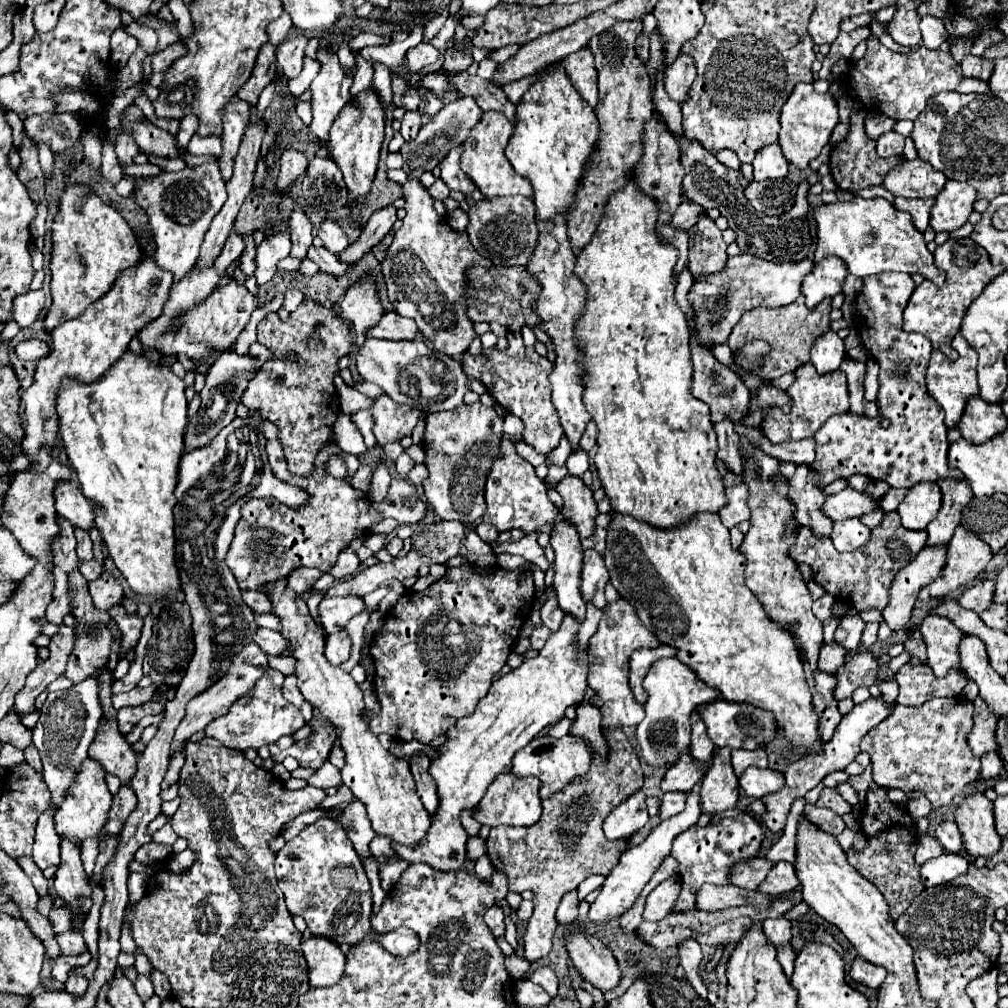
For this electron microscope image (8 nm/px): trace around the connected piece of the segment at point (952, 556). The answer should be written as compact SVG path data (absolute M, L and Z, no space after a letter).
M956 527L954 537L948 543L946 569L942 571L940 579L930 583L920 593L920 599L944 599L950 593L956 593L962 585L974 581L990 563L990 559L990 545L986 545L982 539L978 539L964 527Z

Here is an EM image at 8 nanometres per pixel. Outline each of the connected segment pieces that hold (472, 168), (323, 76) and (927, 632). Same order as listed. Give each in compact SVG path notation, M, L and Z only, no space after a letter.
M484 113L480 123L470 131L470 137L464 141L464 153L462 153L462 171L476 183L476 187L482 191L486 199L494 197L512 197L512 195L524 195L532 197L530 183L522 179L510 165L510 161L504 155L504 149L514 133L514 123L510 123L502 113Z
M318 51L318 61L322 63L322 69L318 77L310 83L310 89L312 89L310 131L318 137L322 145L328 145L334 117L338 117L342 107L352 99L350 85L352 85L354 73L346 73L340 67L338 57L334 53Z
M928 615L920 631L924 635L924 643L928 645L928 665L932 667L936 677L946 677L950 669L960 671L958 645L964 637L962 629L954 625L954 621L938 615Z

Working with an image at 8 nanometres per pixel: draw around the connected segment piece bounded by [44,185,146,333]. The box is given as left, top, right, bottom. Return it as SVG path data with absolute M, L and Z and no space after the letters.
M72 185L60 197L60 211L52 225L52 307L46 313L44 329L52 329L86 311L88 305L104 297L118 279L118 273L138 265L146 251L122 215L106 205L90 187Z

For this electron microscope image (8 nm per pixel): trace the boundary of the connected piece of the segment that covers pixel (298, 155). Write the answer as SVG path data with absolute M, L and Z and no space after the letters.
M284 149L280 153L278 163L280 163L280 175L276 181L276 191L280 195L284 195L284 191L290 189L290 185L298 179L298 175L302 175L306 171L308 157L298 149Z

